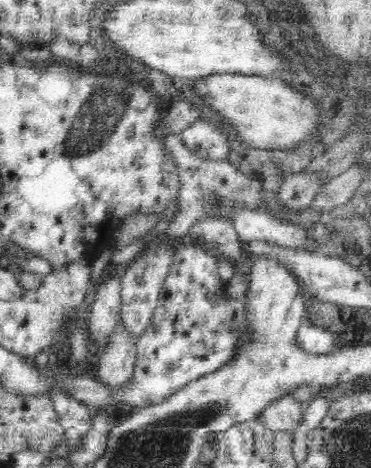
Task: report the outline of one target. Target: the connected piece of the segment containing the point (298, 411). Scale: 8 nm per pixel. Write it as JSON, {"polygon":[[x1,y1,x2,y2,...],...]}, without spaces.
{"polygon":[[288,394,266,406,256,417,266,429,274,432,288,431,293,432,302,424,305,414,305,404,298,402]]}

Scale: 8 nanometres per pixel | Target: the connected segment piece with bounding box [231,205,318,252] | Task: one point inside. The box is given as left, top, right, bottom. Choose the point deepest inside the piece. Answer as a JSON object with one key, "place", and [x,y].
{"place":[250,225]}

